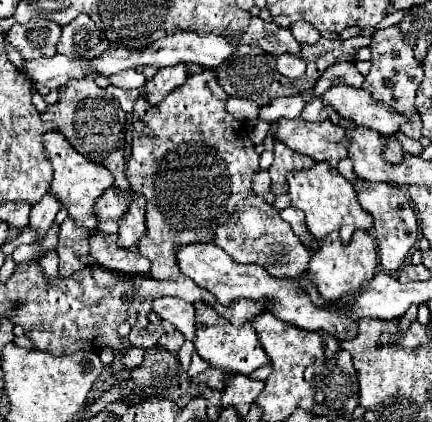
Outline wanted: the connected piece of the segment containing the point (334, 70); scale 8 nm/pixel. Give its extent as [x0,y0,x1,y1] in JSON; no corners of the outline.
[312,62,364,96]

